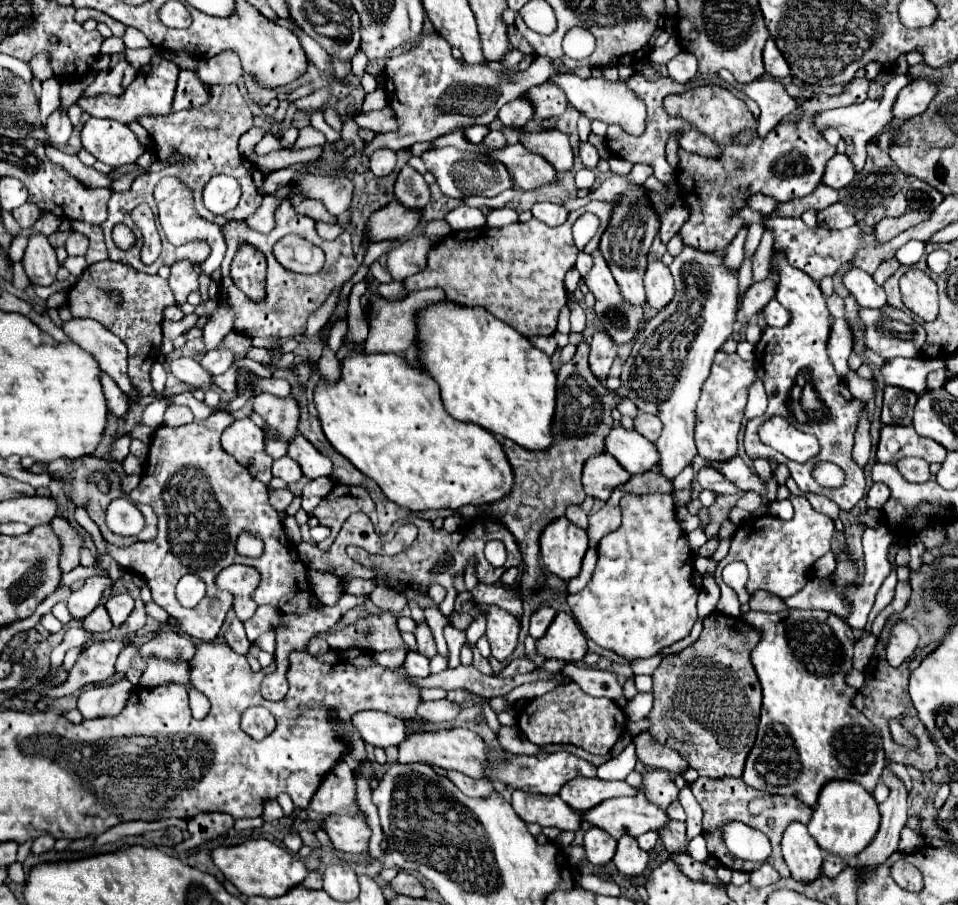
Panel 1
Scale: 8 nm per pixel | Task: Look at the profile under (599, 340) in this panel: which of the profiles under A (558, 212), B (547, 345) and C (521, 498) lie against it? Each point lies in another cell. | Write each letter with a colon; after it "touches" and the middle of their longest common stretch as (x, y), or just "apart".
A: apart
B: apart
C: touches (590, 368)

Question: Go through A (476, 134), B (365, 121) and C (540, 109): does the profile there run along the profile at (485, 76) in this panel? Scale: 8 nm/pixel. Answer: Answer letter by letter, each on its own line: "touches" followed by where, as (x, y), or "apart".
A: touches (474, 124)
B: touches (397, 120)
C: touches (532, 86)

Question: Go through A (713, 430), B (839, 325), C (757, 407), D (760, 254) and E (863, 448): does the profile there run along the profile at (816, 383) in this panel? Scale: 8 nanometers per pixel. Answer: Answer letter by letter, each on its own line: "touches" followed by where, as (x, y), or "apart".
A: touches (755, 369)
B: touches (828, 356)
C: touches (766, 394)
D: touches (769, 263)
E: touches (858, 418)

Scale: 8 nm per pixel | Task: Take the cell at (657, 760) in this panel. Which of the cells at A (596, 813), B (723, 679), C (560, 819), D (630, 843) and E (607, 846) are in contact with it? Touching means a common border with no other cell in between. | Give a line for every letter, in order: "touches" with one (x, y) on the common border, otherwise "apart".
A: apart
B: touches (668, 747)
C: apart
D: apart
E: apart

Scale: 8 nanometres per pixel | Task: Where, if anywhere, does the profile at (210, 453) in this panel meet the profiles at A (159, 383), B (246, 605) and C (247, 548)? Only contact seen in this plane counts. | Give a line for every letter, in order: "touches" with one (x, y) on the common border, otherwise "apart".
A: apart
B: touches (255, 570)
C: touches (257, 536)

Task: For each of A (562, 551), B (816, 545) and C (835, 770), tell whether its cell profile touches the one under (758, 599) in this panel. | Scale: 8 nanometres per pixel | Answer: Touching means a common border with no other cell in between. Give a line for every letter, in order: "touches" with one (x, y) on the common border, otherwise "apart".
A: apart
B: touches (770, 593)
C: touches (767, 611)

